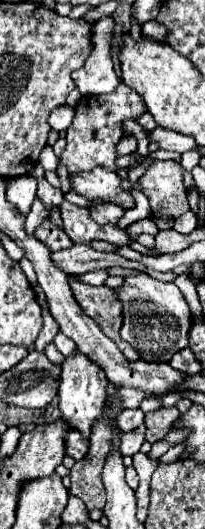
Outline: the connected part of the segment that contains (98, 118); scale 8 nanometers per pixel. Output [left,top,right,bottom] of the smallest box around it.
[59,82,147,174]

